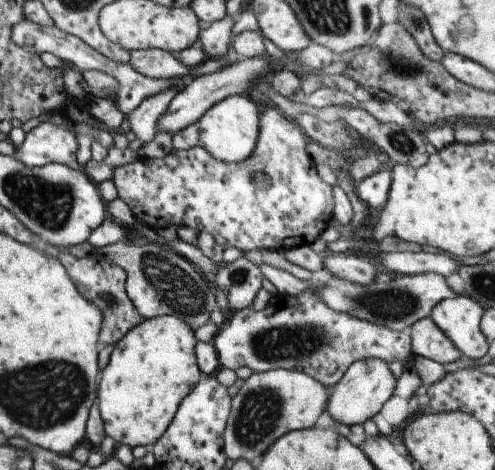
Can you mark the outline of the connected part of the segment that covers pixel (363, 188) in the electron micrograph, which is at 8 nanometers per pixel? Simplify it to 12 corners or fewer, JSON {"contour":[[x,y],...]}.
{"contour":[[388,169],[355,183],[364,205],[380,211],[388,201]]}

